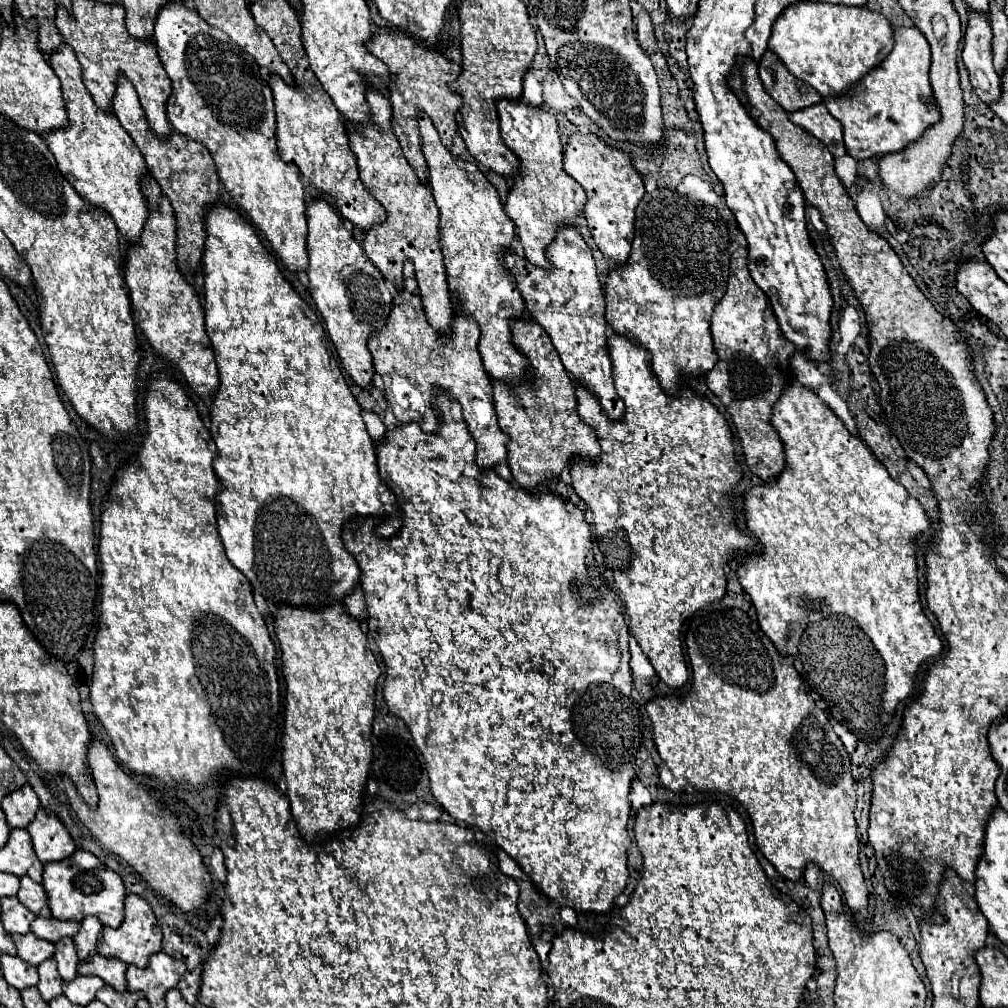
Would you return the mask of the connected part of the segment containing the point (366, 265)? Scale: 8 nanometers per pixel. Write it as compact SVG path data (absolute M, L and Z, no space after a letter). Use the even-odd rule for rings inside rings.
M315 198L307 204L307 254L309 254L309 292L317 304L319 314L325 320L329 338L341 356L341 364L347 374L363 388L371 386L373 362L367 350L367 338L385 326L391 310L391 292L381 272L365 256L363 248L351 232L343 226L339 214L325 198Z

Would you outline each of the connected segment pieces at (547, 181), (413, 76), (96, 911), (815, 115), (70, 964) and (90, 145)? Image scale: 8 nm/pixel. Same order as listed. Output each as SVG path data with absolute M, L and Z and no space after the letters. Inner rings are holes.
M523 98L497 102L501 138L505 146L517 154L519 172L513 176L513 184L505 202L505 212L517 228L517 238L523 246L525 258L541 268L549 268L545 248L561 224L577 226L581 208L587 202L583 188L563 170L563 146L559 142L557 120L551 112L529 106Z
M383 26L379 28L369 40L367 40L367 50L377 56L381 62L387 64L389 74L391 74L391 82L389 82L389 100L391 100L391 108L393 108L393 132L401 144L401 150L405 154L405 158L409 160L409 164L417 170L417 174L421 176L423 182L427 182L429 172L427 172L427 162L425 156L421 152L421 138L419 138L419 128L417 128L417 112L423 110L429 114L431 122L435 124L441 142L451 148L453 144L453 134L457 132L457 124L455 124L455 114L461 106L461 96L449 90L449 82L457 80L461 66L447 60L441 52L431 50L421 46L419 42L415 42L411 36L407 36L403 30L399 28L391 28L391 26Z
M77 850L73 856L45 864L43 870L43 886L49 896L51 914L59 920L77 920L81 922L85 916L97 916L105 926L119 928L123 922L123 902L125 902L125 884L123 878L107 868L95 854L87 850Z
M815 104L809 106L805 110L793 112L791 114L791 122L795 122L797 126L805 128L805 132L809 132L811 136L815 136L817 140L821 140L831 152L833 156L845 156L847 150L843 146L843 130L839 120L835 120L829 110L825 108L825 104Z
M61 938L59 942L55 942L55 960L57 960L57 968L59 974L65 982L73 980L77 976L77 952L75 952L75 944L73 938Z
M61 42L61 48L49 54L49 64L61 80L69 124L65 128L43 132L41 138L53 152L61 174L71 182L71 186L85 200L109 212L129 242L137 242L149 214L145 196L141 194L139 186L141 178L147 174L145 160L117 116L111 110L97 108L81 80L81 66L65 42Z

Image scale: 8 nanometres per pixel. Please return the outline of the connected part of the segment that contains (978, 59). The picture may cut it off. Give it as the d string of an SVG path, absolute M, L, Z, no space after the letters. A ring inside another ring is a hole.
M967 10L969 24L965 32L963 46L963 62L969 70L969 80L973 84L975 94L985 102L993 102L1001 94L1001 78L993 68L993 52L991 52L991 24L989 18Z

